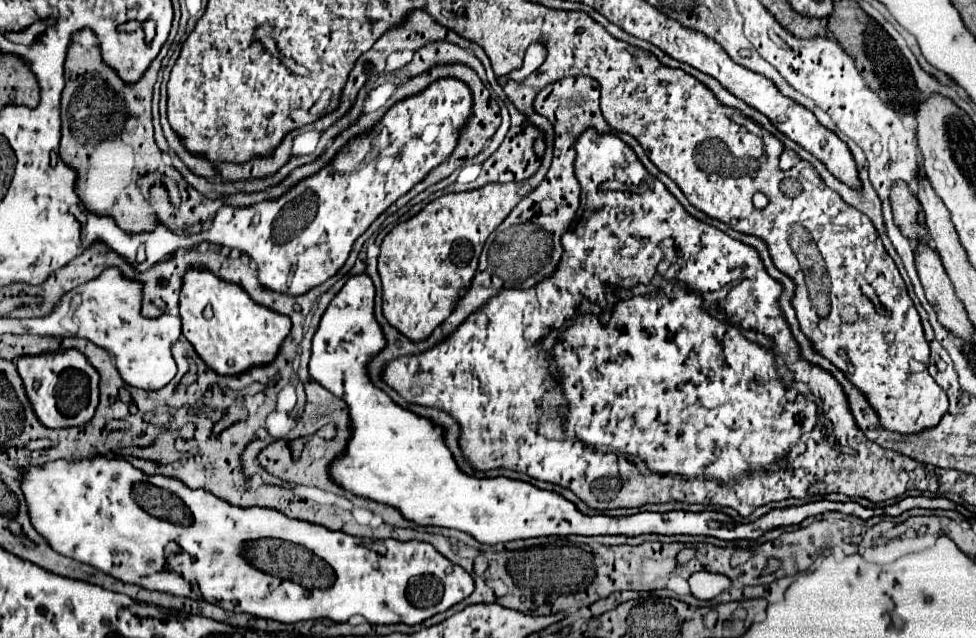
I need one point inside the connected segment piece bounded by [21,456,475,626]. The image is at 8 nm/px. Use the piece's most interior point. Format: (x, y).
(85, 509)

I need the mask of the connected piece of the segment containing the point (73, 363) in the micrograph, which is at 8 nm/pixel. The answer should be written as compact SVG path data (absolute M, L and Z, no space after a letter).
M77 350L41 354L41 356L23 356L15 362L27 398L35 410L35 416L47 428L71 428L89 422L95 414L99 402L99 374L87 362L87 358Z

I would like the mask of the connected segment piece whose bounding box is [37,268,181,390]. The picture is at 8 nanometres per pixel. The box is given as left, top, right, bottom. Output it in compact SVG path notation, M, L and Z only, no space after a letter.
M107 268L99 278L95 278L95 288L93 279L74 289L74 293L89 294L91 300L85 300L77 306L73 313L71 306L71 294L65 296L65 300L59 304L59 308L51 314L55 320L59 320L63 314L71 312L77 316L73 320L69 314L59 320L59 326L63 328L63 334L37 334L37 336L77 336L93 342L95 346L107 350L115 358L115 366L125 380L125 384L141 390L159 390L167 386L175 372L177 364L171 356L171 346L179 340L181 336L181 320L178 316L173 316L166 312L158 319L143 318L141 316L141 284L135 280L125 280L121 278L117 268Z

